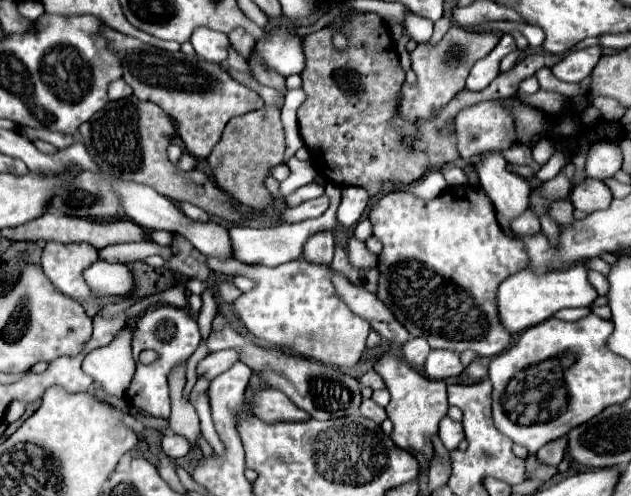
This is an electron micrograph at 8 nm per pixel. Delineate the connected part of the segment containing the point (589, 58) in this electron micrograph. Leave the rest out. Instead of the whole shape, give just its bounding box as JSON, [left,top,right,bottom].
[551,46,601,82]

